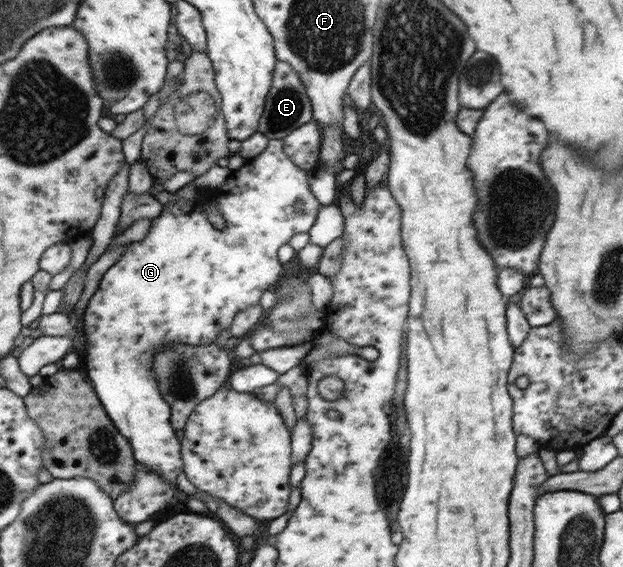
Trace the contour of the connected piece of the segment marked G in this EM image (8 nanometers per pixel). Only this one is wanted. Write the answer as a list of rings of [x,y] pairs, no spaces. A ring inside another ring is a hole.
[[[269,140],[268,147],[260,155],[248,159],[242,167],[231,172],[219,187],[198,189],[196,195],[189,200],[183,200],[182,191],[176,193],[180,195],[180,199],[162,205],[161,215],[158,218],[152,219],[149,232],[142,240],[126,244],[126,251],[122,253],[122,257],[104,273],[96,293],[88,300],[88,305],[86,306],[80,325],[84,336],[86,336],[84,350],[86,351],[86,356],[84,355],[84,360],[86,371],[88,371],[88,381],[94,386],[94,391],[98,394],[102,407],[106,410],[115,429],[130,443],[133,459],[148,472],[158,473],[160,477],[166,477],[165,481],[176,487],[176,495],[172,497],[170,506],[178,505],[178,503],[186,499],[183,492],[184,481],[178,477],[184,470],[184,463],[181,457],[181,441],[176,436],[177,431],[171,423],[171,407],[170,404],[164,401],[164,397],[162,397],[160,389],[158,389],[158,381],[156,381],[156,375],[154,375],[154,369],[152,369],[152,358],[162,348],[162,343],[186,342],[190,345],[210,345],[216,343],[216,336],[222,330],[230,328],[236,314],[245,310],[248,306],[260,303],[260,298],[266,290],[275,289],[283,281],[285,277],[282,272],[282,264],[278,259],[278,248],[288,243],[290,238],[296,235],[296,233],[309,232],[316,222],[316,217],[321,207],[318,199],[316,199],[316,196],[310,190],[308,172],[296,166],[284,153],[284,140]],[[212,203],[215,204],[226,220],[227,225],[224,230],[219,231],[215,229],[208,221],[206,210]]]

